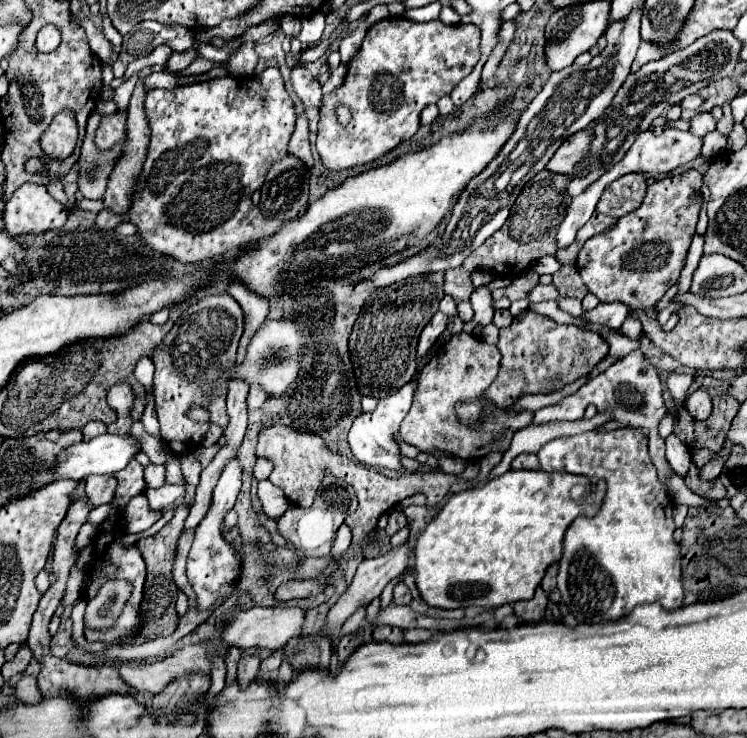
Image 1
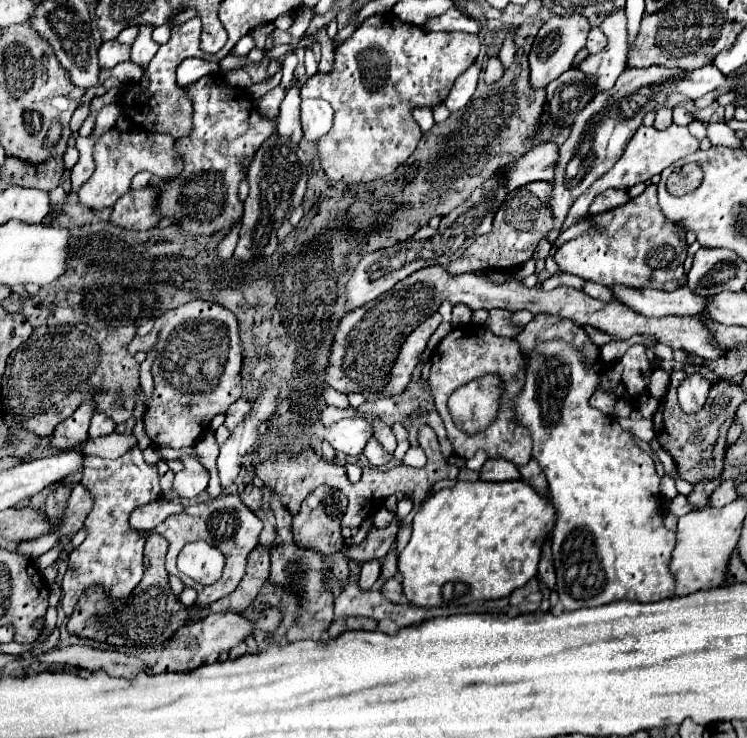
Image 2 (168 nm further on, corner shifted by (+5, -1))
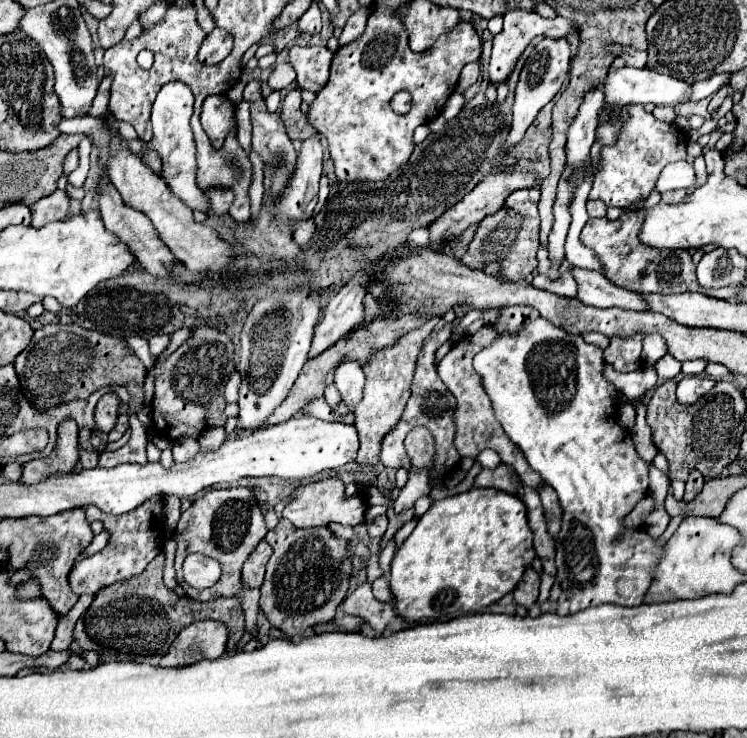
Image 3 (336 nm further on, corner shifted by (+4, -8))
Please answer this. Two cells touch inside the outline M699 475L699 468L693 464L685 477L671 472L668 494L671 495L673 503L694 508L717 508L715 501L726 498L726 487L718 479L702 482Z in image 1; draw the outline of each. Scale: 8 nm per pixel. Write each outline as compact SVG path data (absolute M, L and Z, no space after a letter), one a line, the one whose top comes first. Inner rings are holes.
M691 464L688 474L684 477L685 484L695 494L703 496L703 498L716 501L726 498L726 487L718 479L710 480L710 482L700 481L700 470Z
M671 472L669 480L671 500L676 505L684 505L687 507L714 509L717 508L716 502L703 498L699 494L695 494L686 486L684 477Z

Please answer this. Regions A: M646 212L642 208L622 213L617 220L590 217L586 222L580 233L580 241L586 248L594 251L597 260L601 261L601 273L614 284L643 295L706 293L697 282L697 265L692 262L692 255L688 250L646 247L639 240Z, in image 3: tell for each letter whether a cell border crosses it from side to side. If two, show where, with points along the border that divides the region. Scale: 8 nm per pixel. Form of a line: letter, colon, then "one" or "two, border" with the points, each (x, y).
A: one

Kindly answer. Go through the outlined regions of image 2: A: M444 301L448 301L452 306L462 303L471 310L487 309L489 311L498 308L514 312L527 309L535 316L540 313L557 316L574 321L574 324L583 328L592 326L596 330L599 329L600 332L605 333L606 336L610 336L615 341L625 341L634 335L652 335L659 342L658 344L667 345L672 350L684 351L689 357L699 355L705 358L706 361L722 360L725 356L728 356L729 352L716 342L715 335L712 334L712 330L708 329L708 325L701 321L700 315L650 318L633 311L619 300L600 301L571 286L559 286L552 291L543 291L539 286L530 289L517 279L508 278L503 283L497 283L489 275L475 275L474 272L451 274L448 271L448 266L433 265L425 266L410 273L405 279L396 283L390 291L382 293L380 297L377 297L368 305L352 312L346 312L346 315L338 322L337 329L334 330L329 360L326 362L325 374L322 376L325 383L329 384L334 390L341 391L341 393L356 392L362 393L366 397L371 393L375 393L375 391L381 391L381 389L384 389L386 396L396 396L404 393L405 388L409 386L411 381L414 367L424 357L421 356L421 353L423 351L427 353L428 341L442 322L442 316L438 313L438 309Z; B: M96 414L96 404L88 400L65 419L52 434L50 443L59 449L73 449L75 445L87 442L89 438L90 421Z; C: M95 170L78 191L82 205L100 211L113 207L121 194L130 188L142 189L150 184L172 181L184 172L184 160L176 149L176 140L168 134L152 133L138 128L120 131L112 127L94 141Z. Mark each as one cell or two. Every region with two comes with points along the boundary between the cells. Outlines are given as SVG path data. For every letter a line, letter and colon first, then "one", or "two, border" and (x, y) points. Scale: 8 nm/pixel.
A: two, border (437, 312), (435, 311), (423, 320), (400, 344), (384, 388)
B: one
C: two, border (155, 182), (149, 171), (139, 171), (132, 178), (130, 187)

